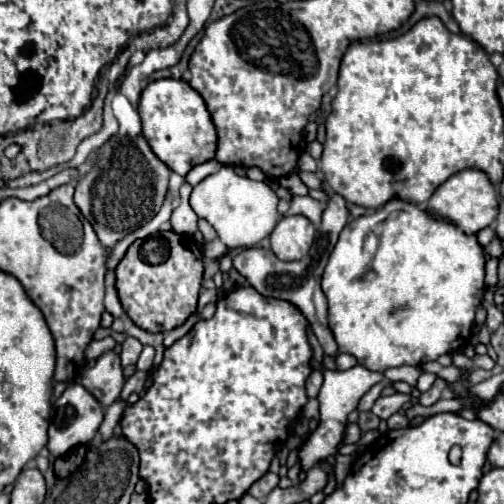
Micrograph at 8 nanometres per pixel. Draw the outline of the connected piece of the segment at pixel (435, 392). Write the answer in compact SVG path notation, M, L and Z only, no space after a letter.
M438 378L438 380L432 384L432 388L420 396L420 404L422 404L422 406L430 406L430 404L434 404L434 402L444 394L444 392L442 392L442 390L444 390L444 384L446 384L446 380Z

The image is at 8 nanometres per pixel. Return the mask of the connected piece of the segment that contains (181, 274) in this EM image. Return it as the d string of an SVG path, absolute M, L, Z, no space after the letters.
M162 232L156 238L146 238L146 240L134 240L128 248L128 252L124 254L124 258L120 260L120 264L116 266L116 290L118 290L118 298L122 302L124 312L128 314L128 318L148 330L148 332L170 332L178 326L182 326L194 312L196 312L196 304L198 304L198 292L200 292L200 284L202 284L202 274L204 274L204 266L202 266L202 252L200 252L200 244L196 240L192 240L190 236L180 236L176 232Z

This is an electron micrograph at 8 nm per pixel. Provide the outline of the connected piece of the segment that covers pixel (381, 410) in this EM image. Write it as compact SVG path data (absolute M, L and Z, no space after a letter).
M396 392L396 394L390 394L390 396L380 396L380 398L376 400L376 404L372 406L372 412L374 412L378 418L386 420L386 418L390 418L394 412L402 410L402 408L408 406L408 404L410 404L410 394L400 394L400 392Z

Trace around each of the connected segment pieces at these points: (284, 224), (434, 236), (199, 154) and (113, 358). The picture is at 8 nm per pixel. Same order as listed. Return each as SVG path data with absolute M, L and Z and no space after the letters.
M284 216L270 234L272 252L280 260L300 260L314 242L314 226L306 216Z
M396 198L344 226L324 270L322 290L328 298L328 322L338 352L352 354L358 364L374 372L396 366L422 366L470 342L472 322L484 298L484 256L476 236L466 236L458 226L436 220L418 206Z
M174 78L150 82L141 93L138 110L142 134L152 152L156 152L156 156L176 174L186 176L192 166L216 158L216 126L212 124L212 116L208 116L202 96L188 82Z
M106 352L96 360L92 368L86 368L82 372L78 382L102 404L102 408L108 408L112 400L118 400L120 390L126 382L120 368L120 356L116 352Z

